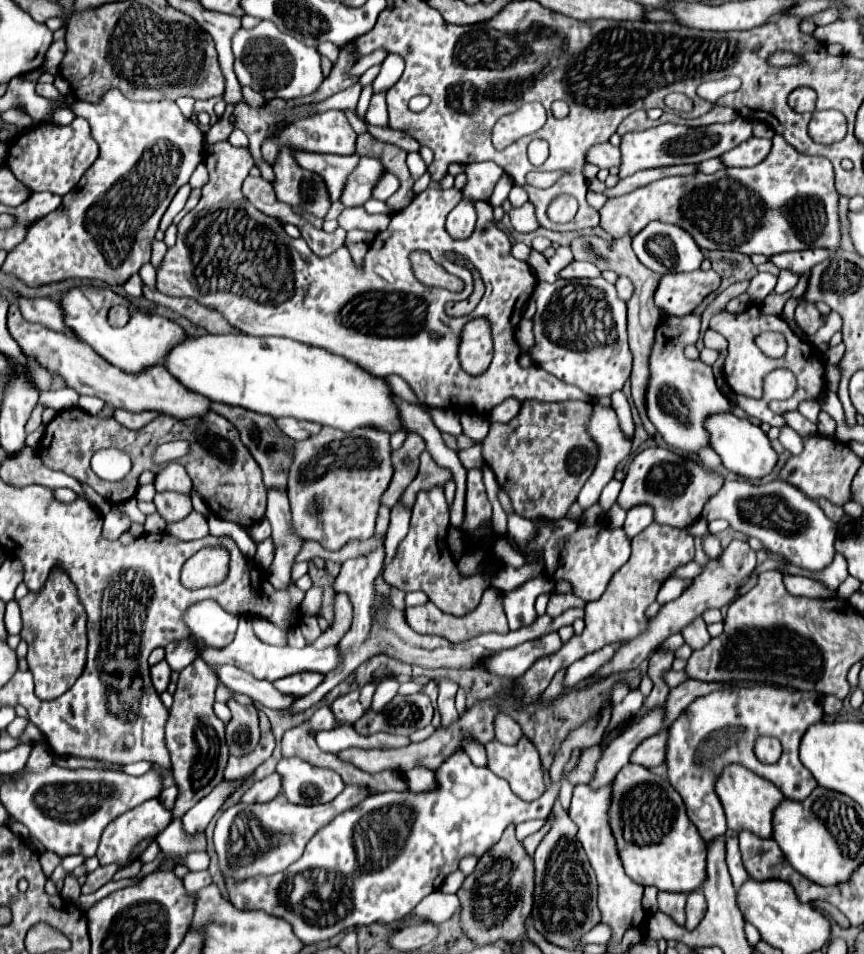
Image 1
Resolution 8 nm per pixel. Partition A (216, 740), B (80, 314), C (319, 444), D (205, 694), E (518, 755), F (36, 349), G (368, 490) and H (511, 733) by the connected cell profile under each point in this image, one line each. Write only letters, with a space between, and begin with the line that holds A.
A D
B
C G
E
F
H

